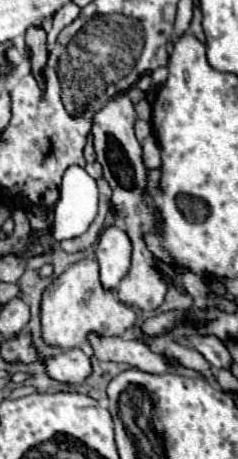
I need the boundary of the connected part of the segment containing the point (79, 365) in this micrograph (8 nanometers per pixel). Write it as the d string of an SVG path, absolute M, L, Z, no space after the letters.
M69 349L53 359L47 359L47 371L61 383L79 385L93 373L93 367L91 359L81 349Z

